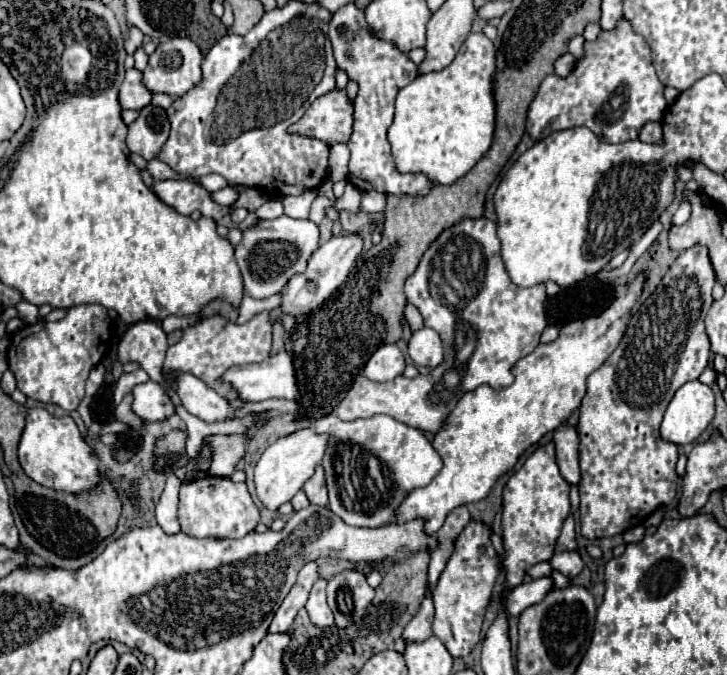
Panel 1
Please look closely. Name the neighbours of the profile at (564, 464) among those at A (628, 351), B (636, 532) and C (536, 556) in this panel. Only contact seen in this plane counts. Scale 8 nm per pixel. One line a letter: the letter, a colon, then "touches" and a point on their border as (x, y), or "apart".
A: touches (579, 456)
B: apart
C: touches (558, 466)

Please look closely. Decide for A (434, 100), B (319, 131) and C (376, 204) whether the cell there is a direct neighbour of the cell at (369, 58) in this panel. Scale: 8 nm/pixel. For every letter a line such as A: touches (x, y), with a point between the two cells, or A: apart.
A: touches (390, 142)
B: touches (352, 122)
C: touches (375, 190)

